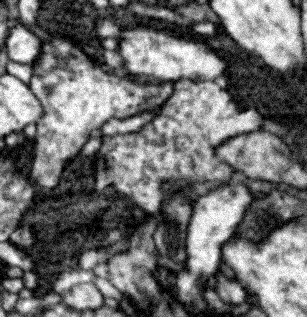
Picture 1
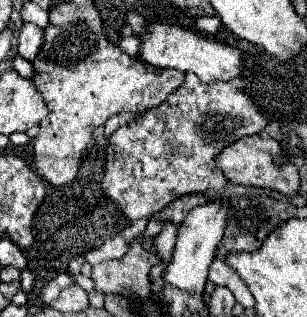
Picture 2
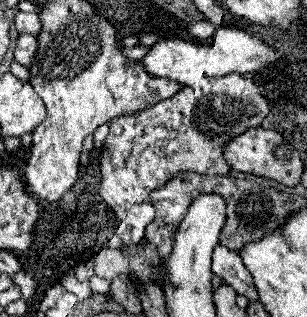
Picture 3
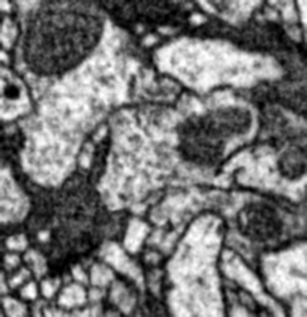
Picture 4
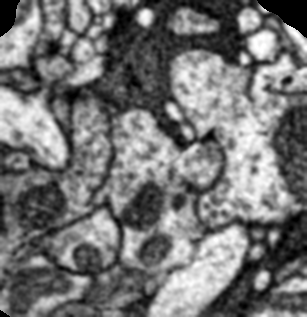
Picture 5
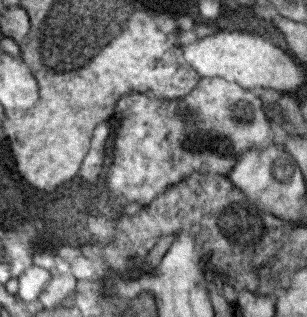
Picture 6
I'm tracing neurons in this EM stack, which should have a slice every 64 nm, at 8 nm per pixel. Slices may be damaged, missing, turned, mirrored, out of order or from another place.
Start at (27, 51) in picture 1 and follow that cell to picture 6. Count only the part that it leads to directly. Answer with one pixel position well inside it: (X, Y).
(15, 22)

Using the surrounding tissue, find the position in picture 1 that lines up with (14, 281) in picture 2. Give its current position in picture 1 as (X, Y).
(16, 276)

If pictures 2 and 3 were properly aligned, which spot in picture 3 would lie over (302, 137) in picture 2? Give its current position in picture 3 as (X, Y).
(302, 128)

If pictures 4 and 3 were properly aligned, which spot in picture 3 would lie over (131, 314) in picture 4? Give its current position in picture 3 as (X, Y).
(133, 305)

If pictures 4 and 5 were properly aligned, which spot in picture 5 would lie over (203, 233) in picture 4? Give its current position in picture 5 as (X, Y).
(58, 156)

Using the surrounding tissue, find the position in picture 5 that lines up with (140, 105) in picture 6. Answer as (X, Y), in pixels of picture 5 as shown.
(205, 165)

